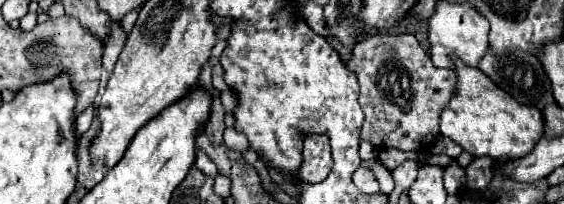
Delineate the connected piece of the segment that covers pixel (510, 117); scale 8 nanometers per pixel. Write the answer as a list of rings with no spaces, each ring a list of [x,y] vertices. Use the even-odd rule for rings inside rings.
[[[455,61],[455,73],[459,77],[457,93],[441,113],[441,133],[461,145],[473,157],[491,159],[521,159],[543,137],[545,121],[537,107],[515,101],[509,93],[499,89],[485,73],[475,67]]]

